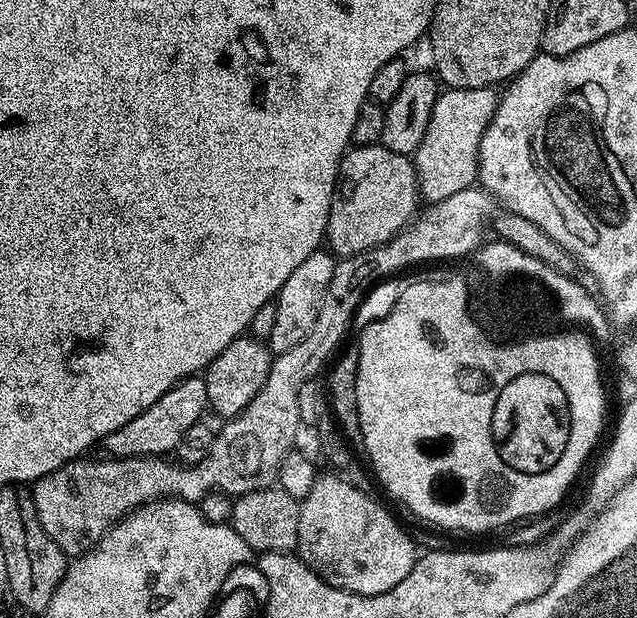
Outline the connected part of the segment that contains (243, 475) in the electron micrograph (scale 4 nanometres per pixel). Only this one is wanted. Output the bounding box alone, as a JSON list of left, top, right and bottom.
[31,187,498,557]

